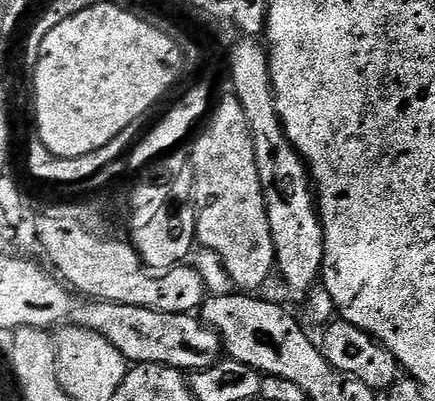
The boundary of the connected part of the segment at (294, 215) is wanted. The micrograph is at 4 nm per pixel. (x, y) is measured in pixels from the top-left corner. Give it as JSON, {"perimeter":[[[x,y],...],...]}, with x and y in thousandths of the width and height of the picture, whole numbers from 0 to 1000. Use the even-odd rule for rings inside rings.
{"perimeter":[[[715,436],[701,444],[637,444],[614,476],[618,549],[639,586],[637,646],[641,666],[662,668],[660,706],[722,706],[745,668],[752,641],[752,603],[745,561],[733,544],[733,516],[724,491]]]}

